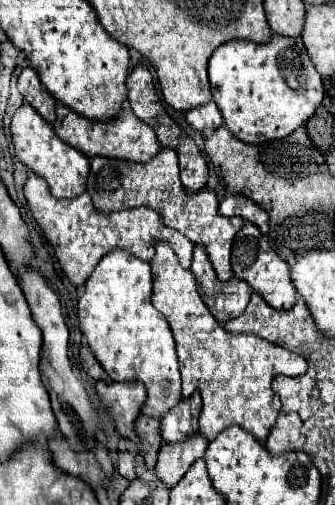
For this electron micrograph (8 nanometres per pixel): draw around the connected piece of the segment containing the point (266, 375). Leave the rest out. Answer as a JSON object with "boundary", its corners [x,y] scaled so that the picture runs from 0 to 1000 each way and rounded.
{"boundary":[[[466,481],[466,505],[448,517],[454,529],[454,552],[460,552],[460,572],[454,572],[454,604],[496,628],[519,675],[525,675],[525,695],[531,695],[531,719],[537,719],[537,739],[543,739],[543,782],[567,786],[579,774],[597,774],[603,782],[603,818],[597,818],[597,857],[621,869],[639,873],[651,857],[681,850],[687,842],[710,842],[728,853],[752,857],[776,877],[788,877],[806,861],[806,850],[818,846],[836,814],[836,790],[812,778],[812,750],[824,743],[860,743],[860,747],[890,747],[913,739],[919,723],[913,711],[842,691],[824,679],[806,679],[782,667],[764,663],[693,663],[669,655],[669,648],[633,628],[621,608],[609,604],[591,572],[585,572],[585,552],[561,533],[543,533],[531,521],[525,501],[513,497],[507,481]]]}

